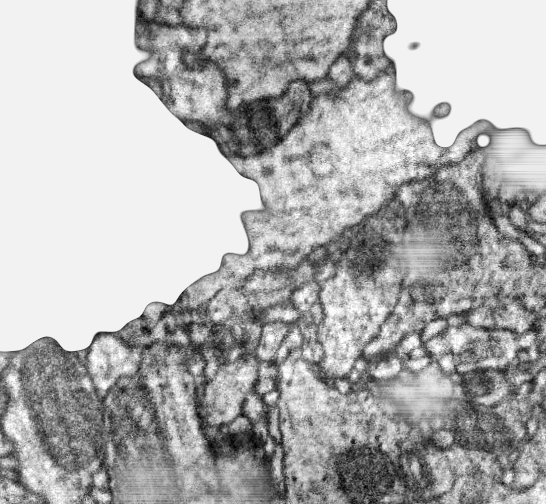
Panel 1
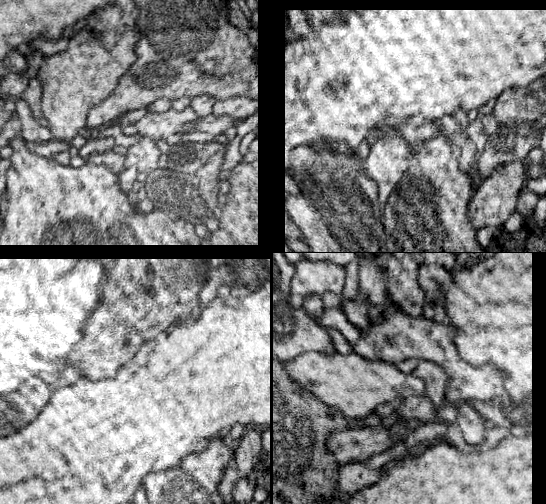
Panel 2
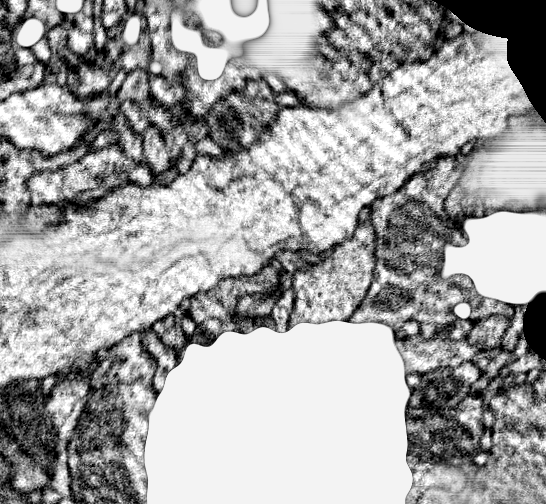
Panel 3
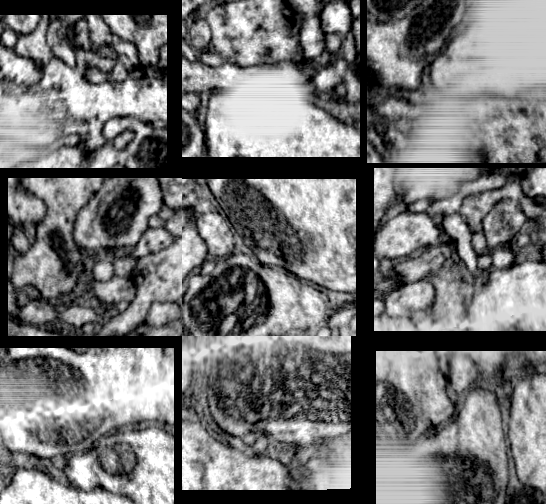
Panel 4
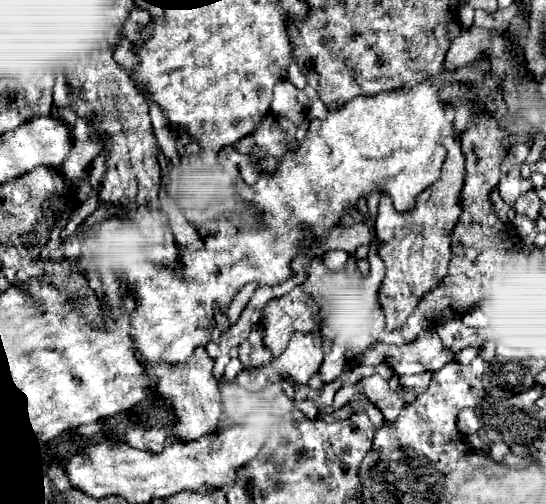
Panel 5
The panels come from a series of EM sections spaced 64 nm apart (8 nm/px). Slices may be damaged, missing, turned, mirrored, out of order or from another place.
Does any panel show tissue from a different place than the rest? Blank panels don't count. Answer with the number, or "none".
4

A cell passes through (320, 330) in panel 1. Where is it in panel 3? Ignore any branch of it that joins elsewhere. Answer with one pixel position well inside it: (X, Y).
(325, 296)

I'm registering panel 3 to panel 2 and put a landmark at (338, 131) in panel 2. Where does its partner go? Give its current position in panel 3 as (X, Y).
(31, 356)

